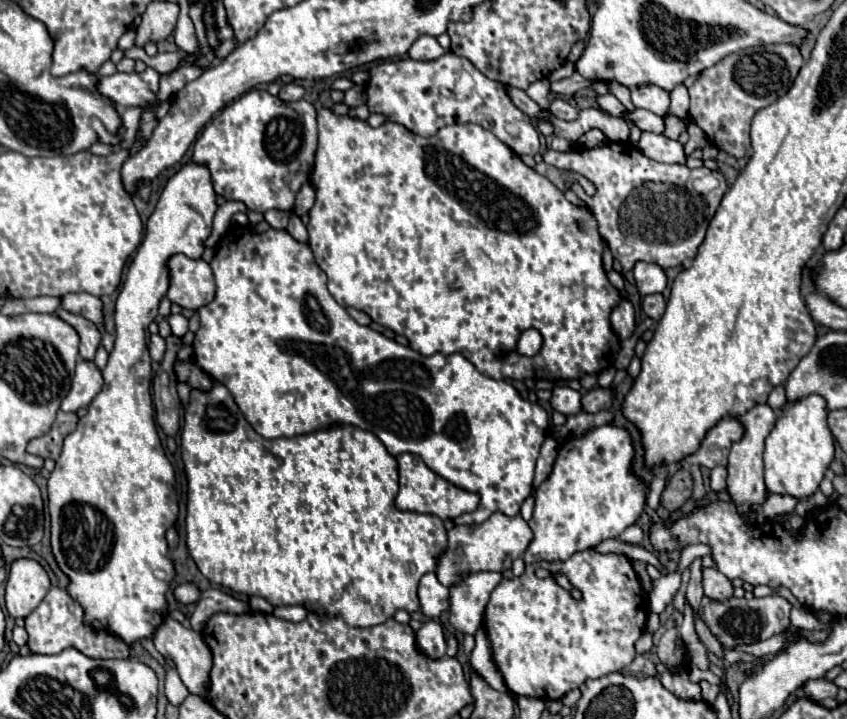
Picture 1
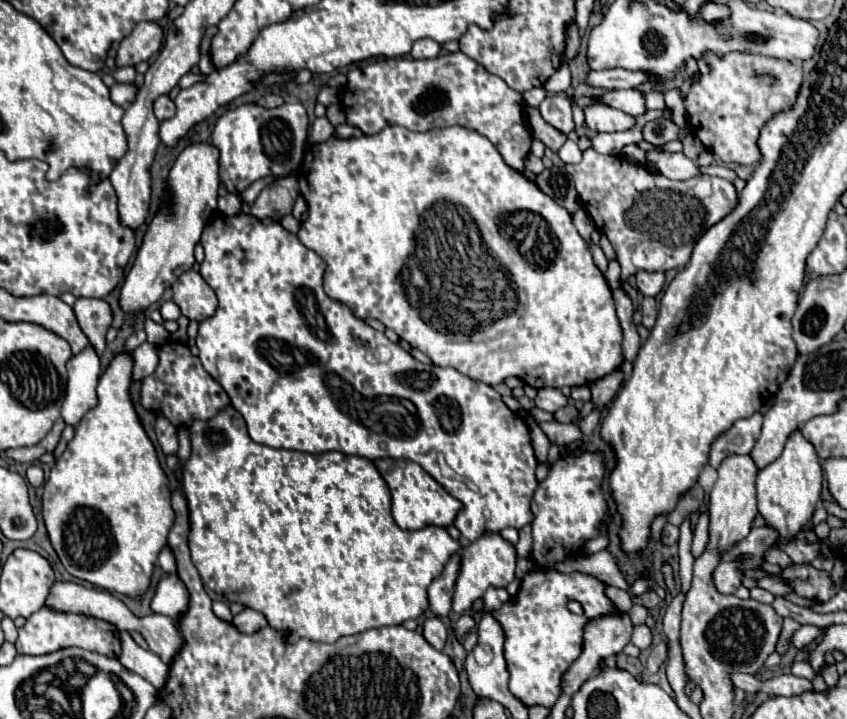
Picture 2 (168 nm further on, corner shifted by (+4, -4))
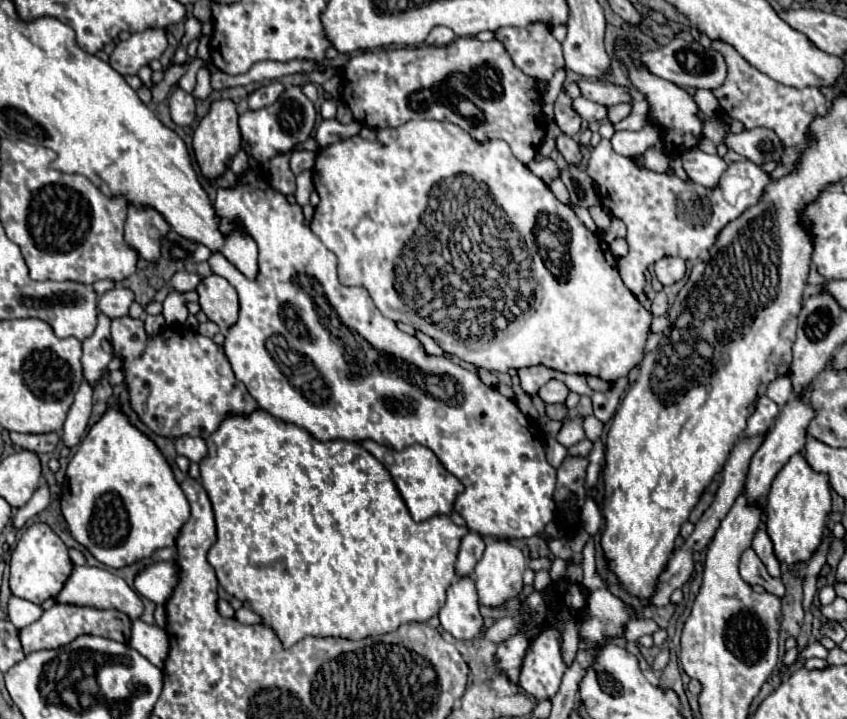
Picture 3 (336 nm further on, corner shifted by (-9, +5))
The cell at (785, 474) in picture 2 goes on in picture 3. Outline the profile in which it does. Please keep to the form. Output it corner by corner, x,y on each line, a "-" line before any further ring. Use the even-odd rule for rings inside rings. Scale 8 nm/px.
796,453
794,457
790,457
790,461
778,471
778,475
774,477
772,481
772,487
770,487
770,493
768,493
768,499
766,499
766,531
774,543
774,553
778,557
778,561
786,561
788,565
794,565
798,561
808,561
812,557
812,553
816,551
816,547
820,545
822,541
822,535
824,535
824,521
826,521
826,515
830,511
830,479
826,473
818,473
814,471
808,463
806,463
806,457
804,453

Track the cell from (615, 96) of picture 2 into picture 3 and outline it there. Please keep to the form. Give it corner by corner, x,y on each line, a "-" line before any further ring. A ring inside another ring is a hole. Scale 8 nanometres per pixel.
582,79
582,81
578,81
578,85
582,91
582,97
586,97
590,101
596,101
596,103
602,103
608,107
618,105
618,103
632,103
630,89
616,85
616,83
610,83
610,81

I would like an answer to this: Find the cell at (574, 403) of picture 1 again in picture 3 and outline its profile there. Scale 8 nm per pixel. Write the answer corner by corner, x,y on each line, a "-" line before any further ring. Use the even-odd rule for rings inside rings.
558,379
548,381
548,383
538,391
538,395
540,395
540,399
542,399
544,403
564,403
566,397
568,397
568,393
570,393
570,389
568,389
562,381
558,381

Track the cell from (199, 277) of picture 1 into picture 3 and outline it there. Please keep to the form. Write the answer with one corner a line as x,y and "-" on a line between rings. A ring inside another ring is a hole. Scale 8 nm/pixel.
220,275
202,277
196,287
200,295
200,307
204,315
214,321
220,331
226,331
238,319
238,295
236,289

